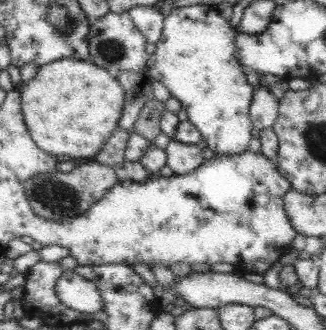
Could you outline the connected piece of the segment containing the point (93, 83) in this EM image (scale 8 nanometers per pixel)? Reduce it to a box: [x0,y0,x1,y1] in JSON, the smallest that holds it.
[16,58,124,160]

